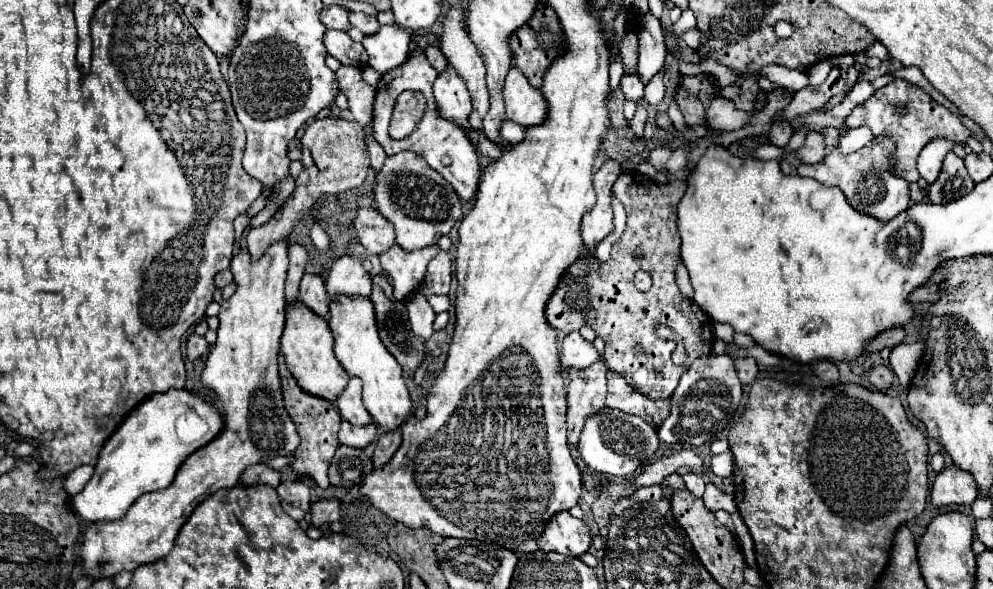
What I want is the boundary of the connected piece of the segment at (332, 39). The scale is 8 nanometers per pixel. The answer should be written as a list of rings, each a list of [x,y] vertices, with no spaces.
[[[327,29],[325,33],[325,47],[331,57],[335,57],[341,65],[351,67],[365,67],[367,65],[367,53],[361,43],[355,43],[345,31]]]

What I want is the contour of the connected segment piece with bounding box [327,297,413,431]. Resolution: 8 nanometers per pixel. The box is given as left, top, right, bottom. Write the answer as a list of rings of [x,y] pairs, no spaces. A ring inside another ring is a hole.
[[[369,297],[331,299],[327,325],[333,333],[335,357],[349,375],[359,377],[363,381],[363,403],[371,413],[371,417],[375,419],[375,423],[383,431],[399,429],[411,415],[413,401],[405,387],[399,363],[395,361],[395,357],[391,357],[391,353],[387,353],[387,349],[383,349],[383,343],[379,341],[375,325],[375,307],[371,305],[371,299]]]

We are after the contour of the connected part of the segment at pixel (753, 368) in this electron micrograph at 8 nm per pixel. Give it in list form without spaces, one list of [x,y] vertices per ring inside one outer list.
[[[737,359],[737,361],[735,361],[735,369],[737,369],[739,379],[741,379],[743,385],[753,383],[753,379],[755,379],[757,373],[759,373],[755,359]]]

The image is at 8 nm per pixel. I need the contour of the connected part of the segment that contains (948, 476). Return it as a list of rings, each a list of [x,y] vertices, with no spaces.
[[[957,467],[943,469],[931,489],[931,505],[971,505],[977,499],[977,483],[971,473],[961,471]]]

